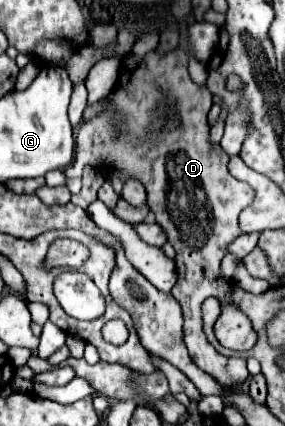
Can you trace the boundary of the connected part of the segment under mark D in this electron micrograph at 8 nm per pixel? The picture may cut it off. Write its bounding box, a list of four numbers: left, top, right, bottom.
[64,49,258,389]

